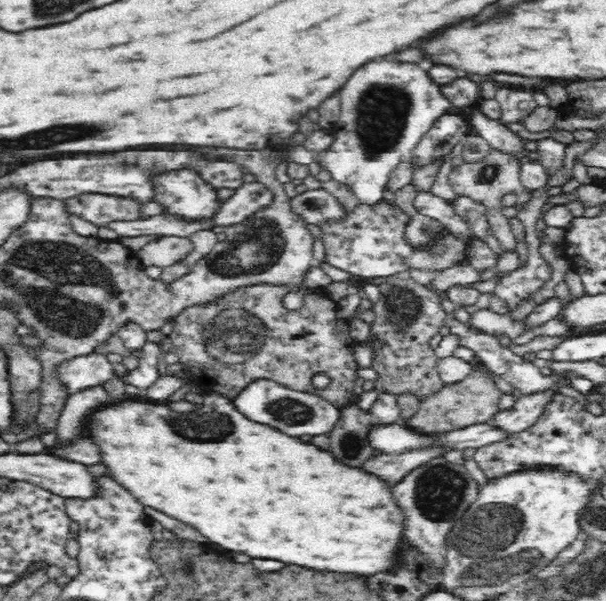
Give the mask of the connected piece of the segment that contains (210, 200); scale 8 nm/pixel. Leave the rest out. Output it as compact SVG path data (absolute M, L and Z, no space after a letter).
M188 168L155 176L153 191L155 191L155 202L163 206L165 213L181 215L187 221L210 217L217 212L221 204L217 191L213 190L196 172Z

